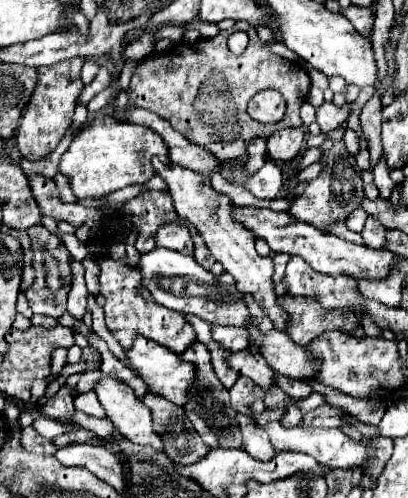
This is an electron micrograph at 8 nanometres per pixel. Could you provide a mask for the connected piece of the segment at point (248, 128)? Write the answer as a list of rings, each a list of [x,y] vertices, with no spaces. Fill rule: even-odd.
[[[236,22],[234,28],[222,30],[216,38],[200,38],[194,44],[180,44],[168,52],[150,54],[132,76],[128,86],[128,106],[140,106],[166,118],[178,132],[190,142],[202,144],[220,160],[232,160],[246,154],[246,146],[254,136],[270,136],[274,130],[286,126],[302,126],[300,106],[308,96],[310,78],[306,70],[294,62],[288,62],[268,52],[258,38],[256,30],[248,22]],[[244,30],[250,36],[250,44],[242,56],[234,56],[228,50],[228,36]],[[274,88],[286,98],[286,114],[276,124],[262,124],[248,116],[248,100],[264,90]]]

